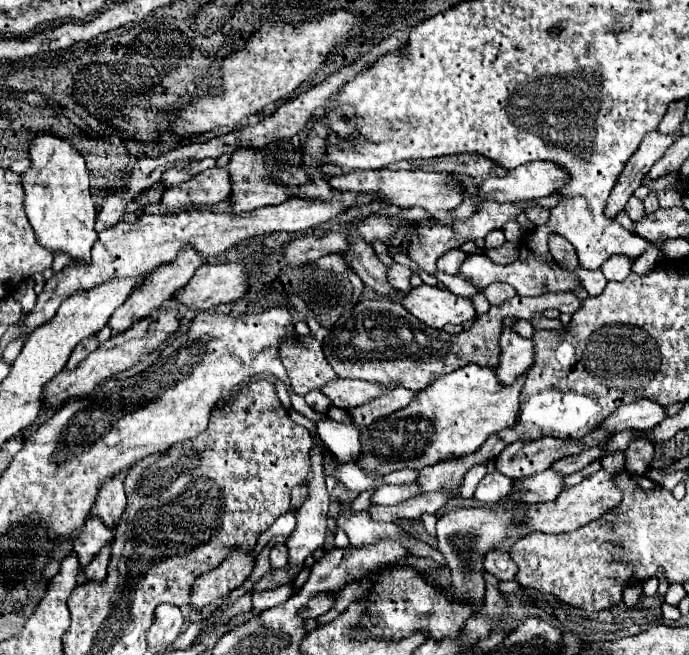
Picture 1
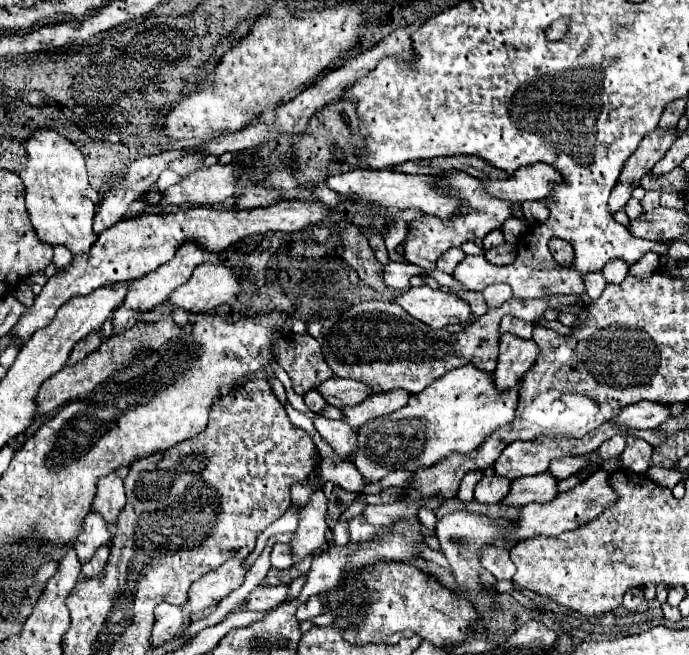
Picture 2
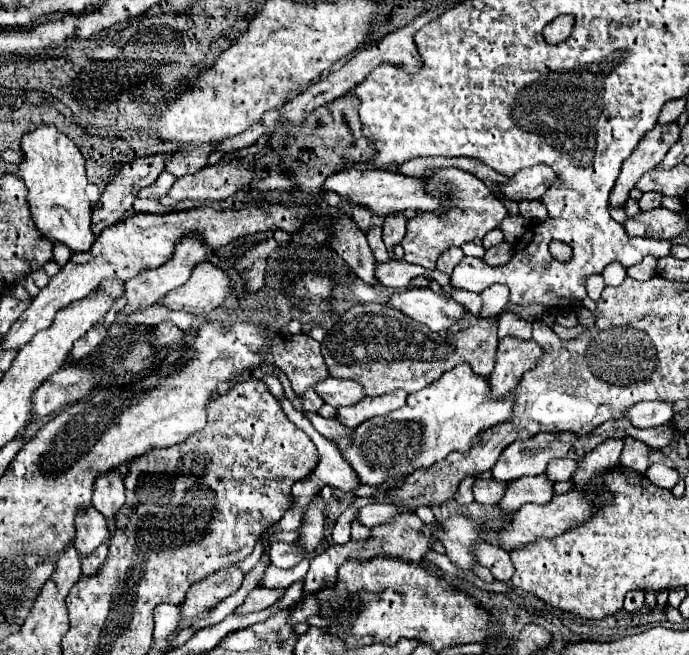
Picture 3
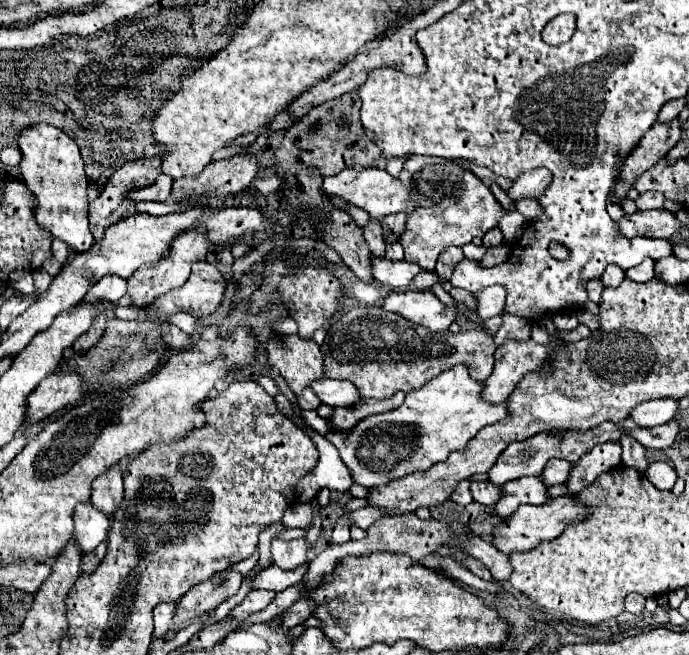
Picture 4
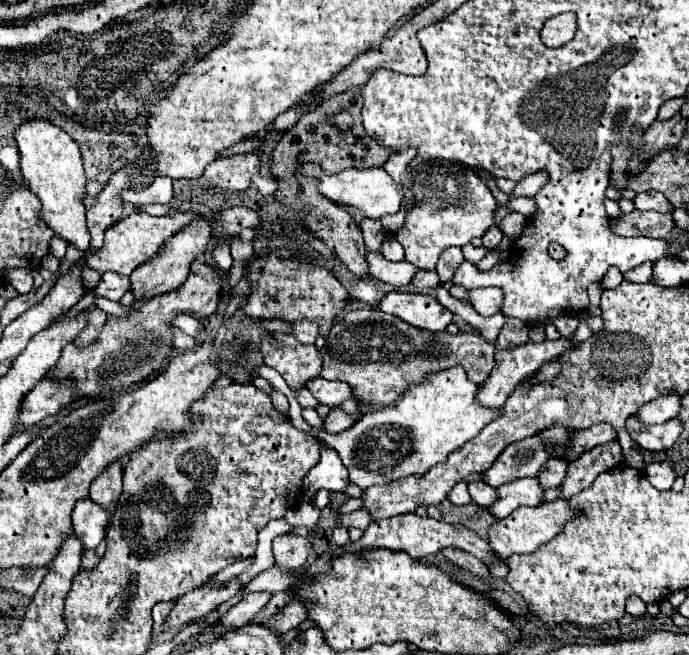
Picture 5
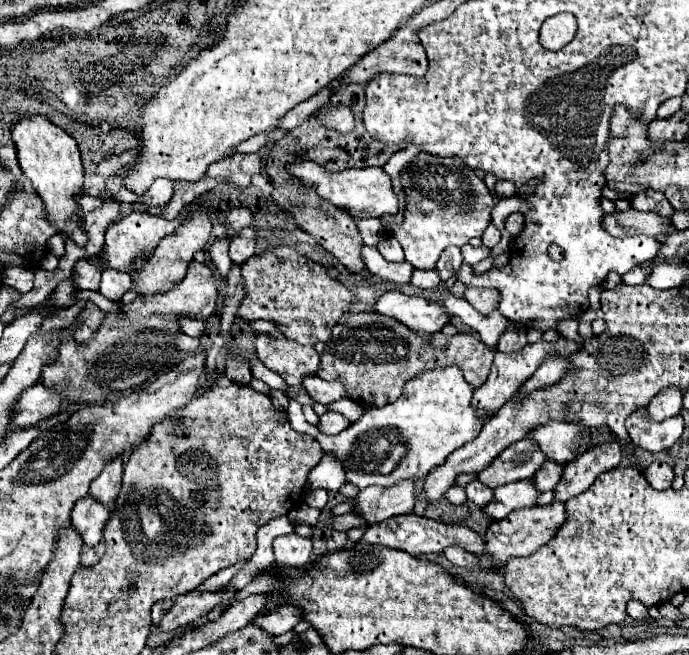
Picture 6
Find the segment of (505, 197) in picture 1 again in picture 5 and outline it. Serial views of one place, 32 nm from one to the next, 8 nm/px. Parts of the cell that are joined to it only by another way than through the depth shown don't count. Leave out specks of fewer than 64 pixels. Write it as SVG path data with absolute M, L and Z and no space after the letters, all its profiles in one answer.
M534 172L534 174L528 174L524 176L524 180L516 182L514 190L512 190L512 198L520 198L520 196L526 196L526 198L534 198L536 192L540 192L540 188L548 184L548 174L546 172Z

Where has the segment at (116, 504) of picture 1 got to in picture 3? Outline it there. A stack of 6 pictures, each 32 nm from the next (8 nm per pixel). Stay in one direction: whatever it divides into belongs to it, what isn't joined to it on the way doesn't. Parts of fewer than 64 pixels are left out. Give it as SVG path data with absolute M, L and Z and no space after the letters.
M112 470L96 480L92 506L104 514L106 520L116 518L116 512L124 506L124 484L118 470Z

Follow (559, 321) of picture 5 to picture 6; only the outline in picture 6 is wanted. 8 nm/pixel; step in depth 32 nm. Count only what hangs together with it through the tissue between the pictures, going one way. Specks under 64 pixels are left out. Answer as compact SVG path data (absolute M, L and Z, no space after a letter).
M566 318L566 320L560 320L558 322L558 332L560 332L560 336L564 336L564 338L568 338L568 340L578 340L578 336L576 336L576 330L578 328L578 320L576 318Z

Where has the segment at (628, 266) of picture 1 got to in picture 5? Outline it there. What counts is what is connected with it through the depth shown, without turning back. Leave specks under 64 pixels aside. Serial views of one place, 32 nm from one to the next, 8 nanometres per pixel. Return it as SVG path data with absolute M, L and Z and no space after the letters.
M612 266L612 268L608 268L608 272L606 272L604 278L602 278L602 286L604 286L604 288L614 288L614 286L618 286L622 280L624 280L622 272L620 272L616 266Z

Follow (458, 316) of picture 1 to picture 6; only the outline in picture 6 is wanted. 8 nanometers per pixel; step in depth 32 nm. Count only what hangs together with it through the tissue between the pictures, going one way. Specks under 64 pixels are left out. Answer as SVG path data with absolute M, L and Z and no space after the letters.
M396 290L380 296L374 308L380 314L400 320L418 334L440 332L450 322L450 316L438 302L424 296L408 296Z

